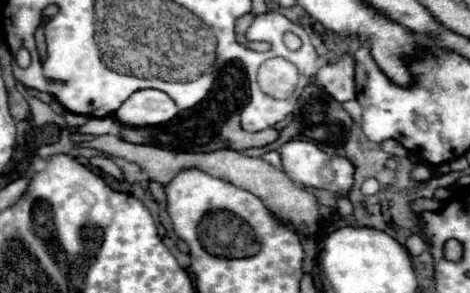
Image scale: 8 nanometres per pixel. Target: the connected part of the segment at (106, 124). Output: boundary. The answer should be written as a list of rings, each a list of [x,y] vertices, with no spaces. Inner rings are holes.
[[[105,116],[105,118],[89,118],[89,122],[79,126],[77,130],[79,132],[111,132],[111,130],[115,130],[115,122],[109,116]]]

